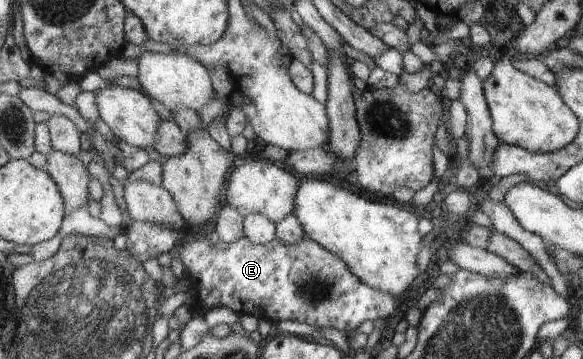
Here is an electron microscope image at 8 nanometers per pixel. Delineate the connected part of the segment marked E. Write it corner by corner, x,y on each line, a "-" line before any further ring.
245,237
234,241
233,243
226,244
219,240
216,245
212,245
207,239
203,241
191,241
187,243
184,247
181,247
179,251
181,261
183,261
186,270
182,278
187,280
189,283
189,291
193,295
193,301
191,305
187,305
189,310
192,312
200,312
206,309
206,311
211,310
214,307
226,307
231,311
235,311
237,314
251,314
258,317
260,320
267,320
270,322
278,323
280,321
300,321
301,323
307,323
311,327
334,327
338,329
341,333
350,335
350,333
357,331
357,328
363,321
377,321
377,319
389,319
389,315
395,311
395,299
391,294
386,294
385,292
379,291
371,286
363,283
353,271
349,269
348,265
340,257
337,257
333,252
330,252
327,248
321,247
321,244
304,237
299,243
296,244
284,244
279,240
275,239
272,242
266,244
257,244
250,239

